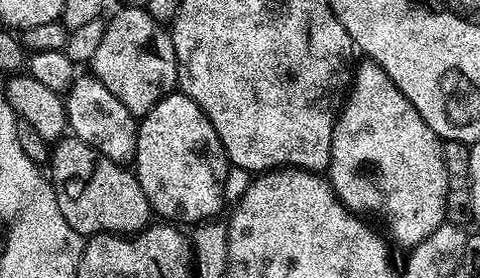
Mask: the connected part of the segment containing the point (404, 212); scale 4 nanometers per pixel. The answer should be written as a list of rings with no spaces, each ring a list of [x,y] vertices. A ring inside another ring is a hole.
[[[364,61],[361,67],[359,64],[355,68],[352,89],[334,125],[326,175],[340,202],[349,211],[360,217],[366,216],[367,211],[373,211],[388,226],[393,241],[401,243],[404,249],[411,249],[418,241],[430,237],[430,233],[434,233],[434,229],[445,222],[448,178],[443,142],[434,129],[422,121],[422,113],[410,105],[402,89],[398,89],[385,71],[371,61]]]

